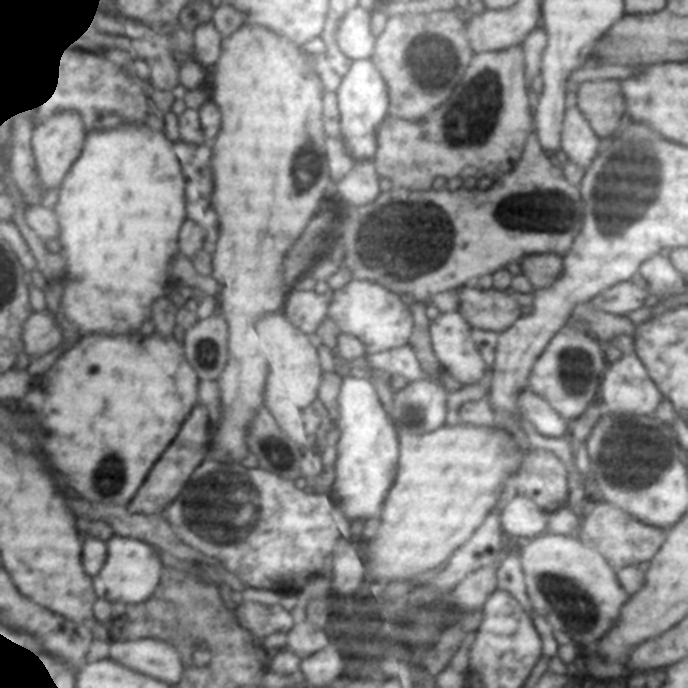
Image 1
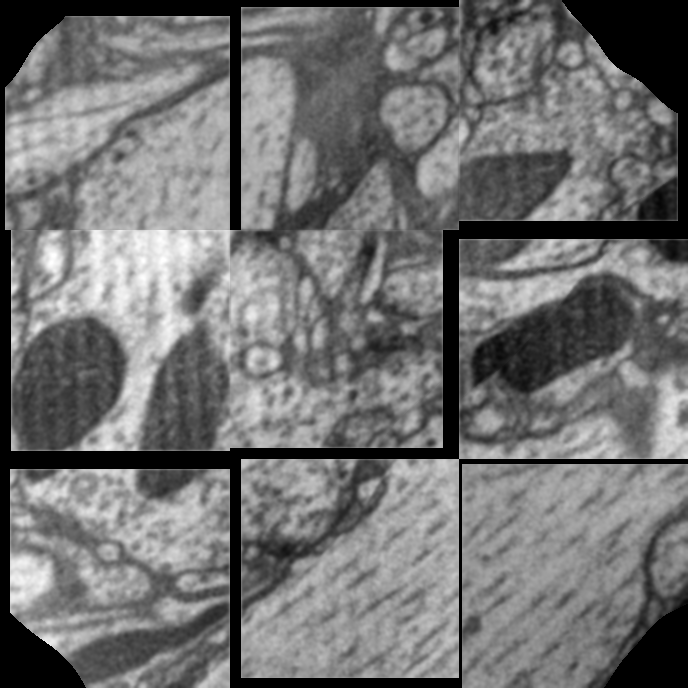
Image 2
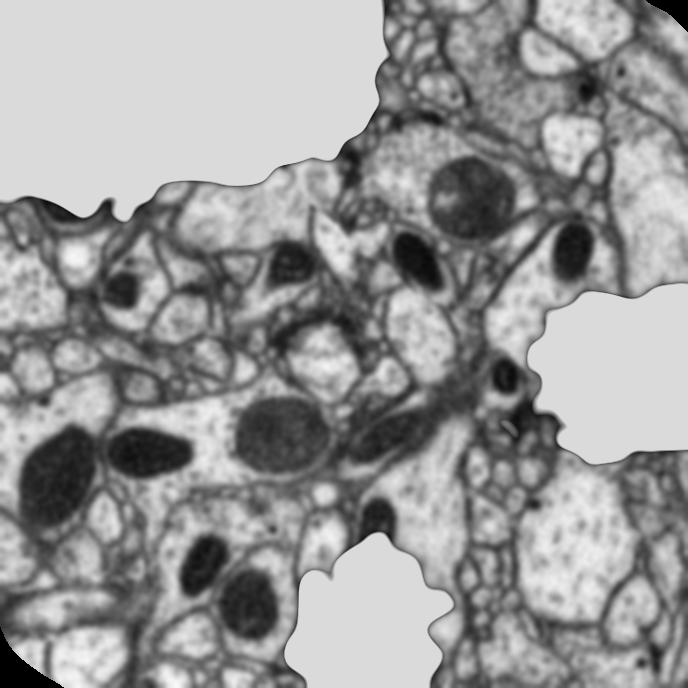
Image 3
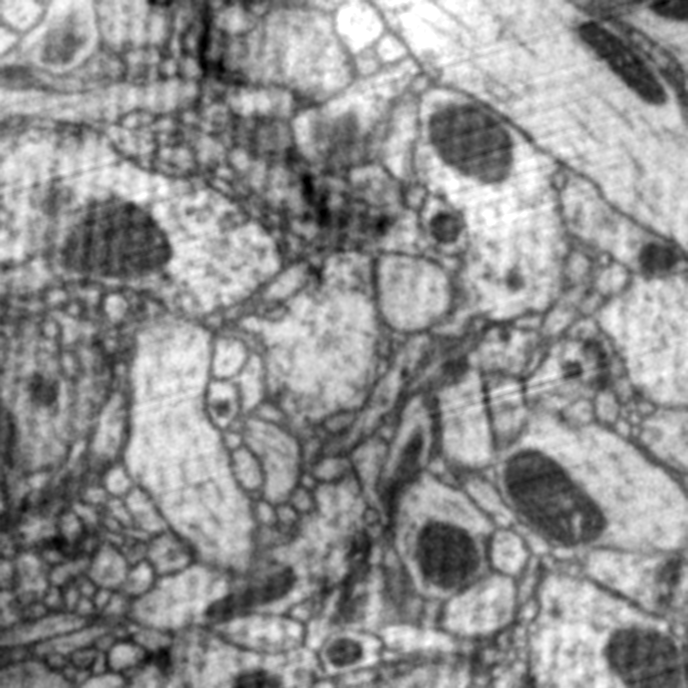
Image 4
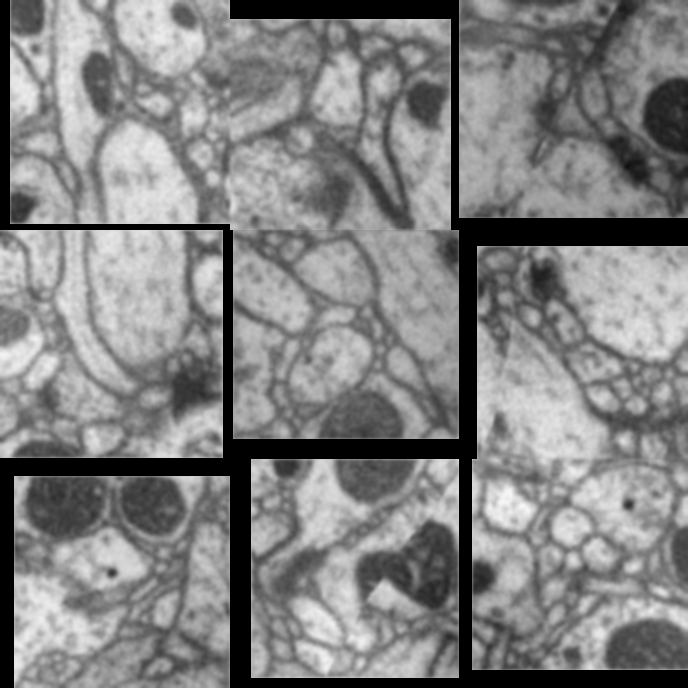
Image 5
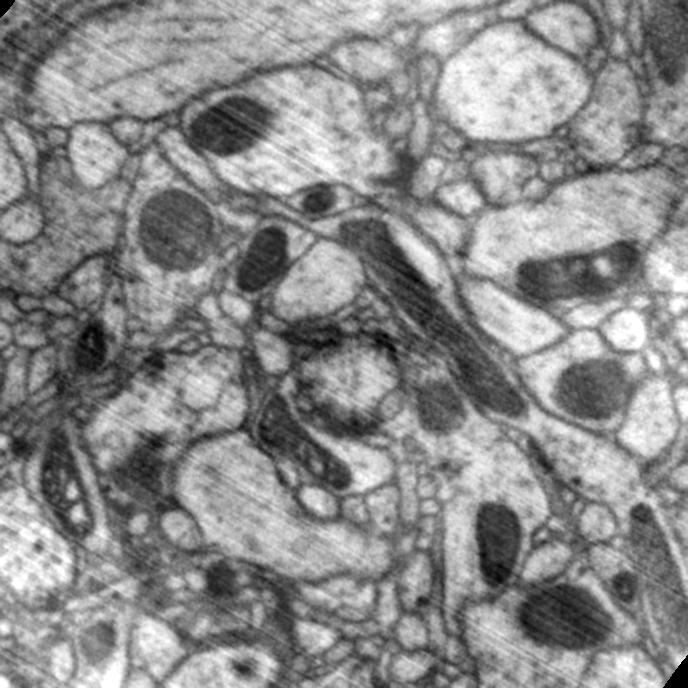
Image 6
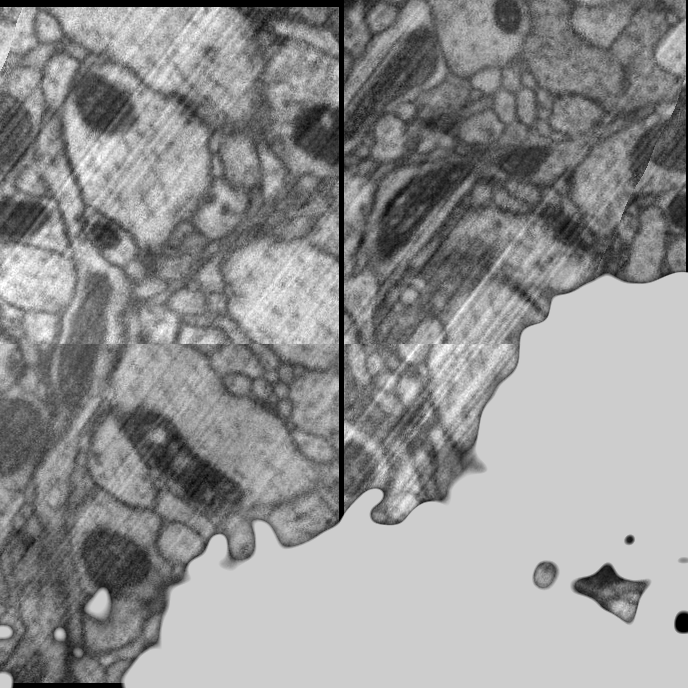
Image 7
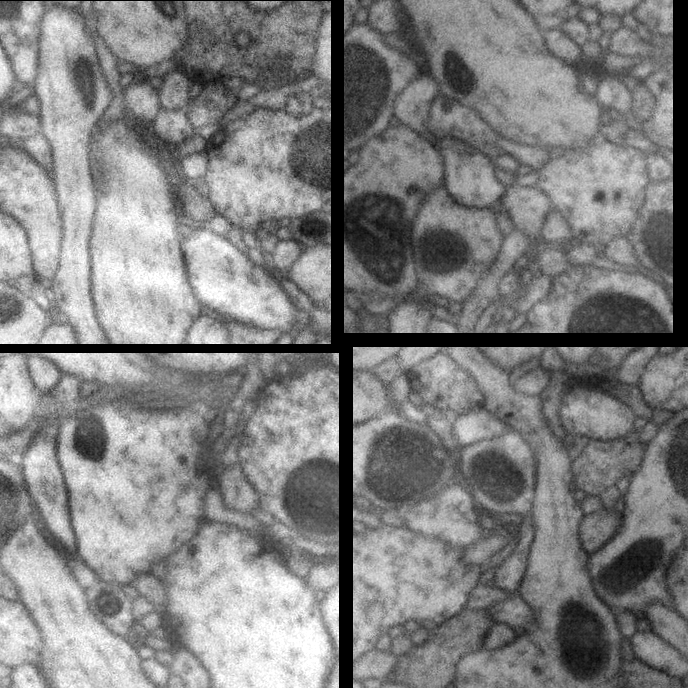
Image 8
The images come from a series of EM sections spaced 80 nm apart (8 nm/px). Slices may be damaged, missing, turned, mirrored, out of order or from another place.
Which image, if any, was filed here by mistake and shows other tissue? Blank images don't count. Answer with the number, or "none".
2

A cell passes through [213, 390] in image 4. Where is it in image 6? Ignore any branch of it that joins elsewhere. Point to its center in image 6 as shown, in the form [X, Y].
[314, 500]

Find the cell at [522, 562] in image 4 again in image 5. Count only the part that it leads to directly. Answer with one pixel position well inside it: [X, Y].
[568, 527]

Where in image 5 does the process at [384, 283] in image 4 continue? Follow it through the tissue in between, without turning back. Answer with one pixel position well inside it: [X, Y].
[337, 269]

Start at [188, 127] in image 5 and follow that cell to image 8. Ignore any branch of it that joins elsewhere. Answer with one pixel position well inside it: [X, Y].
[172, 92]

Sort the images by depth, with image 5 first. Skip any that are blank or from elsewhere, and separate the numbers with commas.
5, 8, 1, 3, 7, 6, 4

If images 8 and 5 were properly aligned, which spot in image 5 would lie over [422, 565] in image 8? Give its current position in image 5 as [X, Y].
[75, 596]

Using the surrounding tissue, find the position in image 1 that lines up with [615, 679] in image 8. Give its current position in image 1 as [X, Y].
[626, 145]

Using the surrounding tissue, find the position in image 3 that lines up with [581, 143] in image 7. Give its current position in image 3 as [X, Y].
[427, 116]

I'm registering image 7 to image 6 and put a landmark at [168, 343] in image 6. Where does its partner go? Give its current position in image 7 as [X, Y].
[578, 217]

